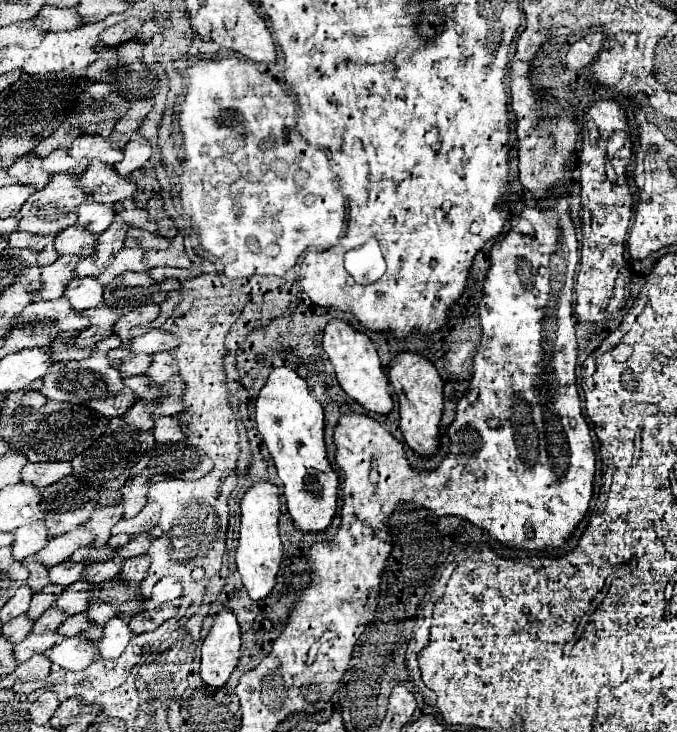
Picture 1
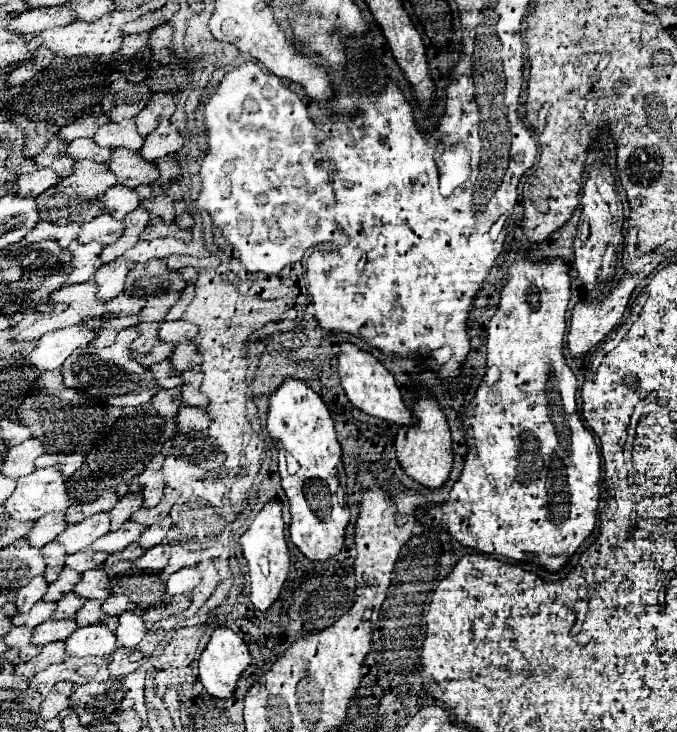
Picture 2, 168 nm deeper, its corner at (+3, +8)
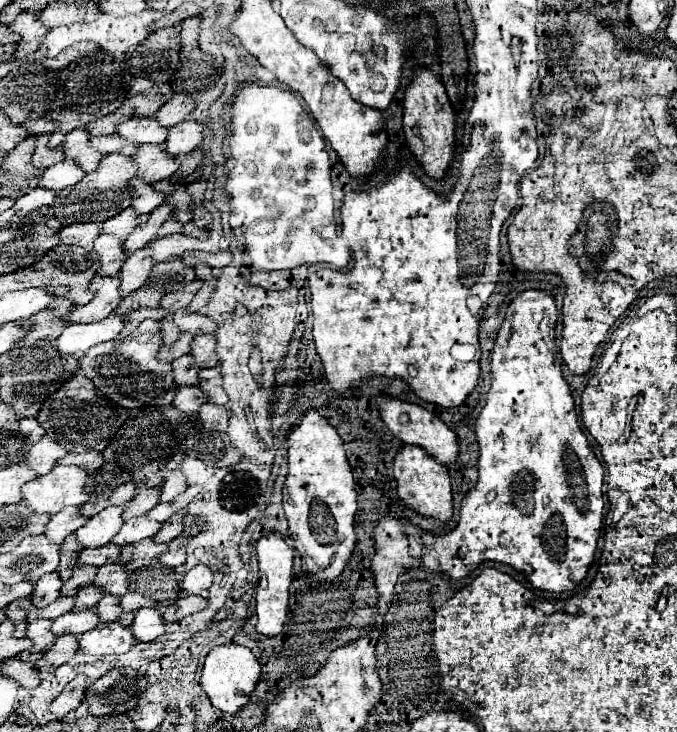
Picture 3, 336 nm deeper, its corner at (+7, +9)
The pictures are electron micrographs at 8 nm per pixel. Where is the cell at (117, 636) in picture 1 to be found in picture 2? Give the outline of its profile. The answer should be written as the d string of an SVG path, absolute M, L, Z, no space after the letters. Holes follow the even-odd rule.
M127 610L119 616L119 626L115 630L115 636L121 646L133 648L137 646L147 632L145 622L141 620L141 610Z

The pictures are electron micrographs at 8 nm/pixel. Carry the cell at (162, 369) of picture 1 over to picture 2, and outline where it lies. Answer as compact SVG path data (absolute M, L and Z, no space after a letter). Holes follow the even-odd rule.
M185 342L185 344L179 344L175 346L169 362L171 362L171 370L173 372L183 372L183 370L191 370L195 366L199 366L199 354L197 354L197 348L193 342Z

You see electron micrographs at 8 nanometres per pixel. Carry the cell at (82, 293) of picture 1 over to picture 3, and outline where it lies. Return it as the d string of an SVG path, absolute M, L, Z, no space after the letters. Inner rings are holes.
M141 249L141 251L133 253L119 273L121 295L131 295L135 289L143 287L153 265L155 265L155 261L151 259L149 249Z

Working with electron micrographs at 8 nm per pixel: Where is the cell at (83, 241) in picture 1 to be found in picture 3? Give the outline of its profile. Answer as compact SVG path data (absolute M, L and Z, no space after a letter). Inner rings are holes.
M127 209L127 211L121 211L119 215L115 215L113 219L107 219L103 223L103 233L115 235L119 239L125 239L143 221L145 221L143 215L139 215L135 209Z

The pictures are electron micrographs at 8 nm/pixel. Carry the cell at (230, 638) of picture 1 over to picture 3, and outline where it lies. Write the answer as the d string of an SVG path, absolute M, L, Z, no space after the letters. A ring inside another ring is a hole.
M241 645L213 647L205 659L201 685L209 695L211 703L223 713L237 715L249 703L249 695L255 691L259 681L261 681L261 665L247 647L241 647Z

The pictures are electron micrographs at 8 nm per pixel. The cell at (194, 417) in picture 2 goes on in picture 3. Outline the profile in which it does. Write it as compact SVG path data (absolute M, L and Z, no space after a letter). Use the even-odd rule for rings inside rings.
M205 403L199 411L199 419L201 425L209 431L225 431L227 423L229 423L231 411L223 405L213 405L213 403Z

